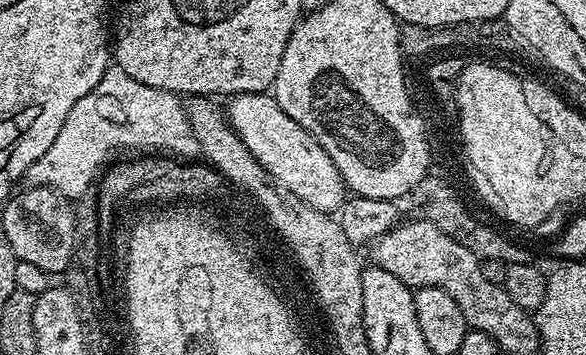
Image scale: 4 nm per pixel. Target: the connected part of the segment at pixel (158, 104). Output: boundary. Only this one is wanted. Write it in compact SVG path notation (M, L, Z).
M110 67L99 79L99 87L71 107L55 143L27 167L24 184L30 189L49 187L74 203L80 202L80 197L94 188L109 156L120 149L166 149L166 154L181 159L193 159L199 153L186 106L178 94L147 87L139 79L131 79L127 71Z

